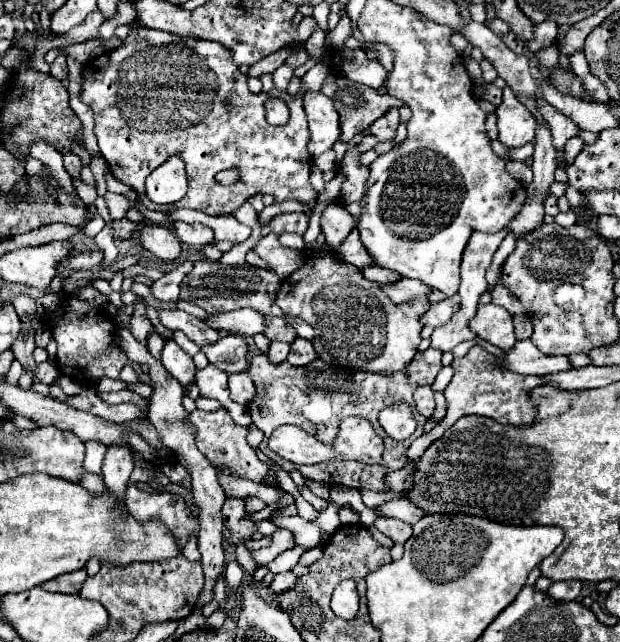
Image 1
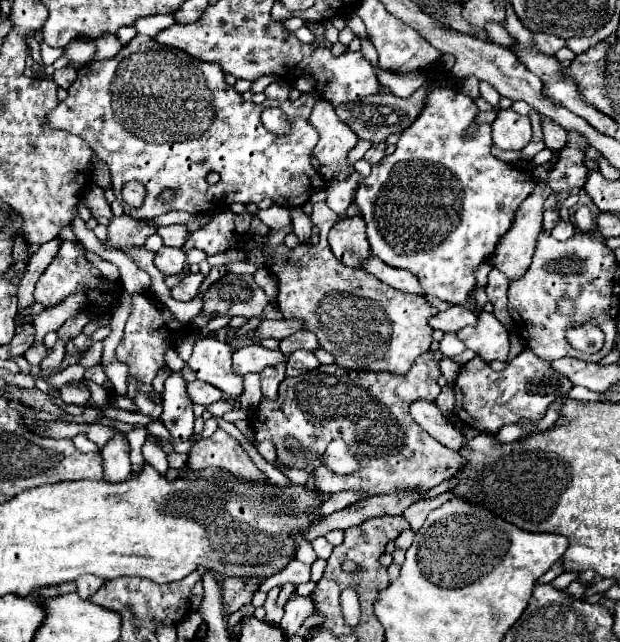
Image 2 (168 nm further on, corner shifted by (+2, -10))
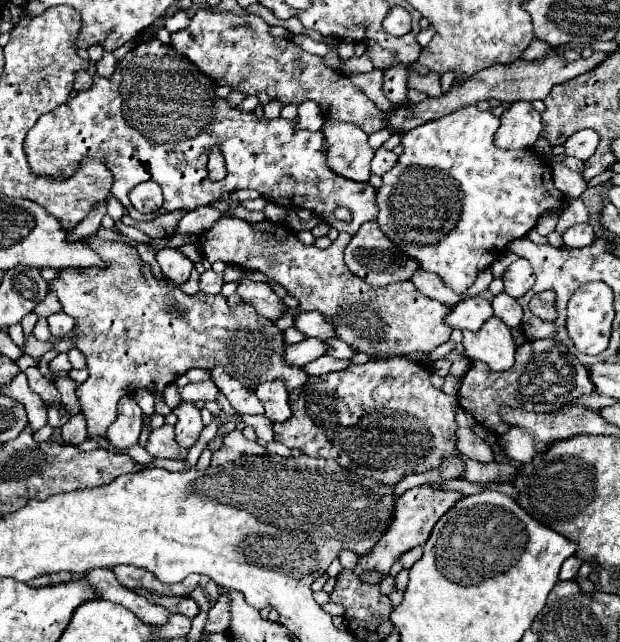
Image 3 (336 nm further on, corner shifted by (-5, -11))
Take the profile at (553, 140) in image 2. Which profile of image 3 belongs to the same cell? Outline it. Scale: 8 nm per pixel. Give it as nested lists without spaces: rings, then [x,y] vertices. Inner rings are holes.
[[[581,130],[581,132],[577,132],[575,136],[571,136],[565,142],[565,154],[585,162],[585,160],[589,160],[593,156],[593,152],[597,150],[597,144],[599,144],[597,132],[593,132],[593,130]]]

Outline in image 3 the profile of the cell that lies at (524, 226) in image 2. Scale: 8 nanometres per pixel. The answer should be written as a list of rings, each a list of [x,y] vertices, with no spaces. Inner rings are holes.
[[[525,258],[515,260],[503,274],[505,292],[513,298],[521,298],[525,292],[529,292],[535,284],[535,272],[531,264]]]

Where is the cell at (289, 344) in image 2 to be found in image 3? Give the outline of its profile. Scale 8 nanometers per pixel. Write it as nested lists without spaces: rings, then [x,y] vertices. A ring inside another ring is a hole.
[[[333,338],[333,340],[327,340],[327,342],[329,342],[329,354],[331,354],[331,356],[335,356],[335,358],[345,358],[345,360],[349,360],[349,358],[355,356],[355,354],[353,354],[353,348],[345,346],[341,340]]]

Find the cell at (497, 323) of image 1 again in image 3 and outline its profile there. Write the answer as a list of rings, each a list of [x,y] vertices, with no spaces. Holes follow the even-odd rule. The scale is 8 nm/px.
[[[491,316],[477,332],[463,330],[463,346],[467,358],[481,360],[495,372],[507,370],[515,362],[515,342],[511,338],[511,330],[495,316]]]

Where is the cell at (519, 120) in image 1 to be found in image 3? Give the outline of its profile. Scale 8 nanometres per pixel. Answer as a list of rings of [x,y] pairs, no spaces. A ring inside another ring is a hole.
[[[513,102],[501,116],[501,126],[495,134],[495,144],[503,150],[533,148],[543,130],[541,114],[531,102]]]

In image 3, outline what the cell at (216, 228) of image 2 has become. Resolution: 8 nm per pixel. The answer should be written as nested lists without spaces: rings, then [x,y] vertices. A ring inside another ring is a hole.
[[[221,218],[199,236],[199,250],[209,262],[223,260],[225,264],[267,274],[271,280],[285,286],[291,296],[299,298],[299,310],[321,312],[335,326],[339,340],[375,360],[411,352],[433,352],[447,342],[453,328],[445,324],[443,318],[451,308],[417,292],[413,282],[377,288],[353,276],[344,262],[344,249],[349,240],[351,236],[341,232],[331,248],[319,250],[317,246],[299,242],[287,224],[275,224],[271,220],[251,224],[239,218]]]

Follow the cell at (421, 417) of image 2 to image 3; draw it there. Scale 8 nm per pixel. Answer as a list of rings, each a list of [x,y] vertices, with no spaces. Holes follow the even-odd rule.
[[[459,428],[457,432],[457,450],[461,452],[461,456],[477,460],[477,462],[495,462],[493,458],[493,450],[491,446],[481,440],[471,428]]]

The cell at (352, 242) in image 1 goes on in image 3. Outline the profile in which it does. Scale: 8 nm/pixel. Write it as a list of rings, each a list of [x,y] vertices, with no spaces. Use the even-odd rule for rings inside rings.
[[[419,270],[419,272],[411,278],[411,282],[413,282],[423,294],[427,294],[429,298],[439,300],[439,302],[443,302],[443,304],[447,304],[447,306],[455,306],[455,304],[459,304],[459,300],[465,298],[465,294],[459,294],[459,292],[453,292],[451,288],[445,288],[445,284],[441,284],[441,278],[437,278],[437,276],[433,276],[431,272],[425,272],[425,270]]]

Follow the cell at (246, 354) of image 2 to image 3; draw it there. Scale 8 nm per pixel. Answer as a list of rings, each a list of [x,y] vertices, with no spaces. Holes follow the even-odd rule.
[[[305,338],[299,344],[287,344],[285,346],[285,362],[289,366],[301,366],[303,368],[305,364],[327,354],[327,350],[329,350],[329,344],[325,340]]]

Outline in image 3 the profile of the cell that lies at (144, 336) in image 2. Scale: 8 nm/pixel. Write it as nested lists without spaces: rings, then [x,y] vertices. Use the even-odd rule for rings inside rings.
[[[89,236],[87,242],[105,262],[111,262],[111,266],[65,268],[51,284],[51,290],[57,292],[63,312],[75,318],[73,330],[63,340],[75,340],[75,348],[87,358],[89,378],[77,388],[77,398],[81,402],[81,412],[87,418],[87,430],[91,436],[107,432],[107,426],[117,416],[117,402],[121,396],[133,394],[137,388],[161,394],[167,384],[171,384],[177,376],[183,376],[189,368],[213,368],[215,364],[221,364],[229,376],[241,380],[241,384],[249,390],[257,390],[259,384],[269,380],[283,380],[287,382],[287,390],[293,390],[309,378],[303,368],[289,368],[289,364],[285,364],[285,358],[281,356],[281,352],[285,352],[283,330],[265,316],[257,314],[253,306],[245,302],[229,306],[227,296],[223,294],[211,296],[197,292],[189,296],[177,284],[155,278],[151,266],[141,262],[133,246],[101,240],[99,236]]]

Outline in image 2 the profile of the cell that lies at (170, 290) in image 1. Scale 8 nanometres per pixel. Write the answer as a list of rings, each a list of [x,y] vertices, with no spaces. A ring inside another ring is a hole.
[[[188,273],[188,275],[184,275],[184,279],[170,293],[172,293],[172,297],[176,301],[190,301],[190,299],[196,297],[198,287],[202,285],[202,281],[204,281],[204,275],[202,273],[198,273],[198,275]]]

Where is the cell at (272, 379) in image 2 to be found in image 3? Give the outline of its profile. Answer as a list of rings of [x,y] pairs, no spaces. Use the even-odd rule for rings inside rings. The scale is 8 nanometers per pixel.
[[[273,380],[273,382],[265,382],[261,384],[261,388],[257,388],[257,398],[263,402],[265,406],[265,416],[275,424],[275,422],[285,422],[291,416],[291,408],[289,408],[289,394],[287,388],[281,380]]]

